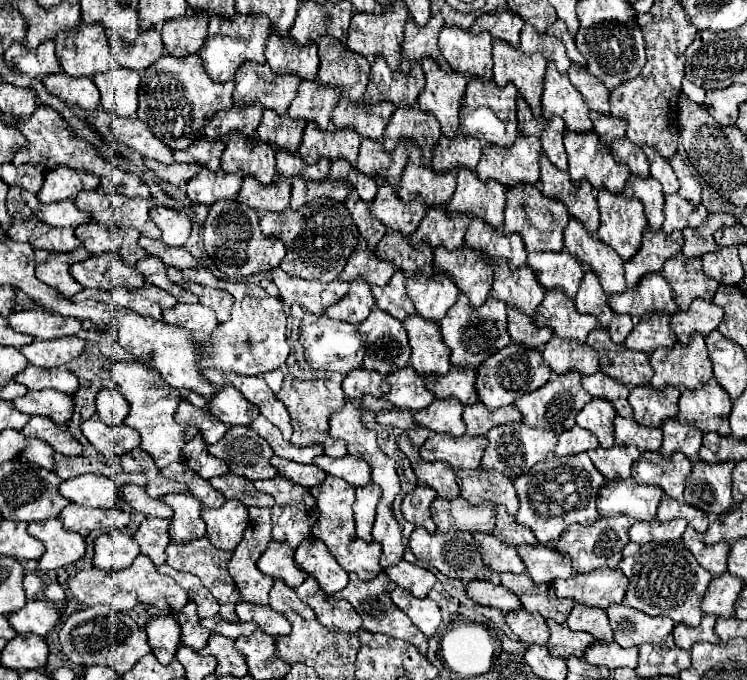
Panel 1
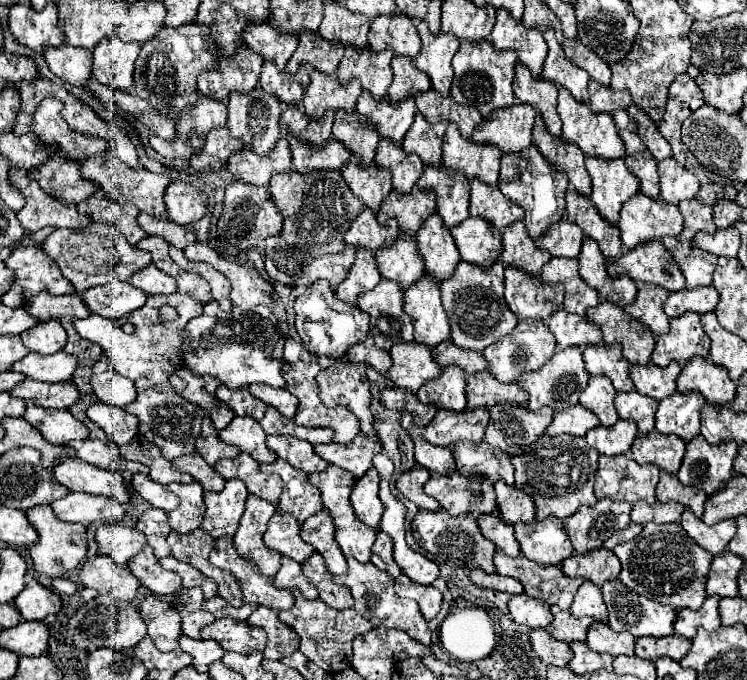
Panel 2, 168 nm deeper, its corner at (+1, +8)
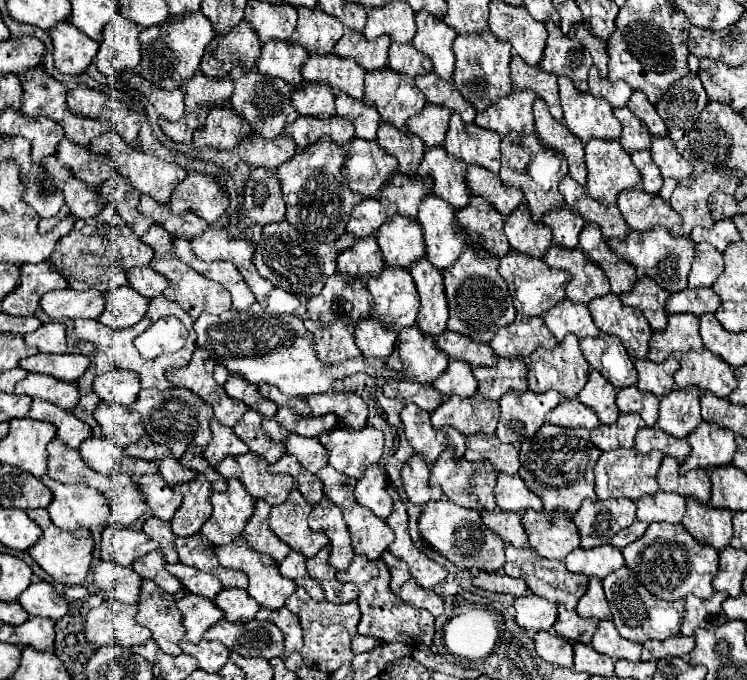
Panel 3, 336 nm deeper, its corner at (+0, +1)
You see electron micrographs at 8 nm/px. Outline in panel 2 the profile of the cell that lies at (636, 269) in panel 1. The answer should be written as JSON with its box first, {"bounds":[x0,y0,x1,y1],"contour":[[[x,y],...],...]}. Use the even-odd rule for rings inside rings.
{"bounds":[617,193,683,249],"contour":[[[637,193],[623,203],[617,225],[625,249],[633,249],[649,239],[677,237],[683,229],[683,217],[677,207],[671,207],[671,203]]]}

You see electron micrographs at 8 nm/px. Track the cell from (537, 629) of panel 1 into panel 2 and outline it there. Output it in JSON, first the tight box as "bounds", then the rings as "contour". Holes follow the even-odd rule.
{"bounds":[509,593,553,629],"contour":[[[525,593],[511,597],[509,613],[515,623],[523,623],[531,629],[537,629],[537,627],[545,629],[553,619],[547,603],[541,603],[541,599],[531,599]]]}

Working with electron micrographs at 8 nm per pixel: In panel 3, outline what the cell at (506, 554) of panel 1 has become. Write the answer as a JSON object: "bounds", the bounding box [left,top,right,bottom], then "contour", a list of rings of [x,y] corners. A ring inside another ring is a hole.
{"bounds":[482,510,528,548],"contour":[[[500,510],[496,512],[482,512],[482,522],[488,524],[488,528],[502,538],[506,544],[512,544],[516,548],[524,548],[528,538],[524,538],[522,528],[522,514],[504,514]]]}

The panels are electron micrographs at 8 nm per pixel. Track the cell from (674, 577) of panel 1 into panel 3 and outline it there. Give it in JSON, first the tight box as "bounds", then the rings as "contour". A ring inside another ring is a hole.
{"bounds":[622,522,718,600],"contour":[[[654,522],[648,526],[646,534],[636,542],[628,544],[622,550],[626,558],[626,568],[638,578],[638,582],[656,598],[660,600],[684,600],[688,594],[698,598],[712,596],[712,578],[718,570],[718,552],[702,548],[682,524],[664,524]]]}

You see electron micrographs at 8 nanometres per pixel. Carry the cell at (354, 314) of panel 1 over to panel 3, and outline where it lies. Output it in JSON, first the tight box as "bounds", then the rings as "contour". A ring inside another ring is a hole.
{"bounds":[336,236,384,280],"contour":[[[368,236],[358,240],[350,250],[344,250],[336,260],[336,272],[346,280],[362,280],[378,278],[384,270],[380,246],[376,246],[376,238]]]}

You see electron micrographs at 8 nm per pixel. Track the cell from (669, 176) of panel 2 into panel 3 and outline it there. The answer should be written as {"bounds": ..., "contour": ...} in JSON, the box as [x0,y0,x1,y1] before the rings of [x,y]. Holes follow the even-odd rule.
{"bounds":[650,138,692,182],"contour":[[[654,138],[650,152],[660,168],[662,178],[674,178],[676,182],[692,178],[692,164],[676,152],[670,138]]]}

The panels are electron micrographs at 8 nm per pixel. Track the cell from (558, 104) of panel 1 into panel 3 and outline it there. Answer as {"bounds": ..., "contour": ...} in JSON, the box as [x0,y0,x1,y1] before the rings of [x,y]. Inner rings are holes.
{"bounds":[540,22,592,94],"contour":[[[552,22],[546,24],[546,30],[548,30],[548,40],[540,68],[556,76],[568,76],[574,82],[576,90],[586,94],[588,70],[592,68],[592,58],[588,50],[584,50],[580,42],[562,34],[562,30]]]}

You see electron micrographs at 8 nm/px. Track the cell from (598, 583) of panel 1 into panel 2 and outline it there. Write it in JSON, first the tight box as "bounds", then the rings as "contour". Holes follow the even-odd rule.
{"bounds":[563,547,621,585],"contour":[[[605,547],[589,551],[587,555],[571,555],[563,561],[563,573],[569,577],[585,577],[595,585],[603,585],[605,581],[617,579],[621,571],[621,563],[617,555]]]}

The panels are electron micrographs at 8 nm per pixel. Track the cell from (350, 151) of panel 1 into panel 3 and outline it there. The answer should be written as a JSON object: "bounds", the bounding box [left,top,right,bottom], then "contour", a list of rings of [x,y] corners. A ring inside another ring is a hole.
{"bounds":[302,54,364,100],"contour":[[[314,54],[308,58],[308,64],[304,64],[302,78],[306,84],[330,84],[334,92],[344,92],[354,100],[362,100],[364,94],[364,68],[356,66],[352,58]]]}

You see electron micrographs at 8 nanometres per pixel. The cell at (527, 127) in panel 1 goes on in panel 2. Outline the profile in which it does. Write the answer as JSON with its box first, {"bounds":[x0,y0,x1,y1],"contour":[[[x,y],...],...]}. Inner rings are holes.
{"bounds":[513,63,561,137],"contour":[[[515,63],[515,77],[513,77],[513,91],[517,101],[521,103],[529,103],[533,107],[537,107],[537,111],[543,115],[543,121],[549,129],[549,133],[553,137],[561,135],[561,123],[559,123],[559,113],[557,113],[557,85],[541,79],[541,77],[533,77],[531,71],[527,71],[527,67],[523,67],[523,63]]]}

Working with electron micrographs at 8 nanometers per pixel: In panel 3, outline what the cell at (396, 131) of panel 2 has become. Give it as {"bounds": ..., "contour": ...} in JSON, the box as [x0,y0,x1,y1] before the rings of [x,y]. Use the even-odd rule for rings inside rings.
{"bounds":[362,70,426,130],"contour":[[[376,70],[376,74],[366,74],[362,102],[366,106],[374,106],[380,112],[382,122],[394,124],[398,130],[404,130],[408,118],[422,112],[426,104],[414,84],[414,78],[392,74],[392,70]]]}

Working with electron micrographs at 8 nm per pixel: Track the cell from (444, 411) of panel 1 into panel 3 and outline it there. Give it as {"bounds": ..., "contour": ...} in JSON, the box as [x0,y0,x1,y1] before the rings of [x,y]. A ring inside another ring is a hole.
{"bounds":[432,360,476,398],"contour":[[[450,360],[446,372],[436,382],[432,382],[432,388],[438,390],[444,398],[450,396],[470,398],[476,394],[476,380],[472,376],[472,368],[466,362]]]}

